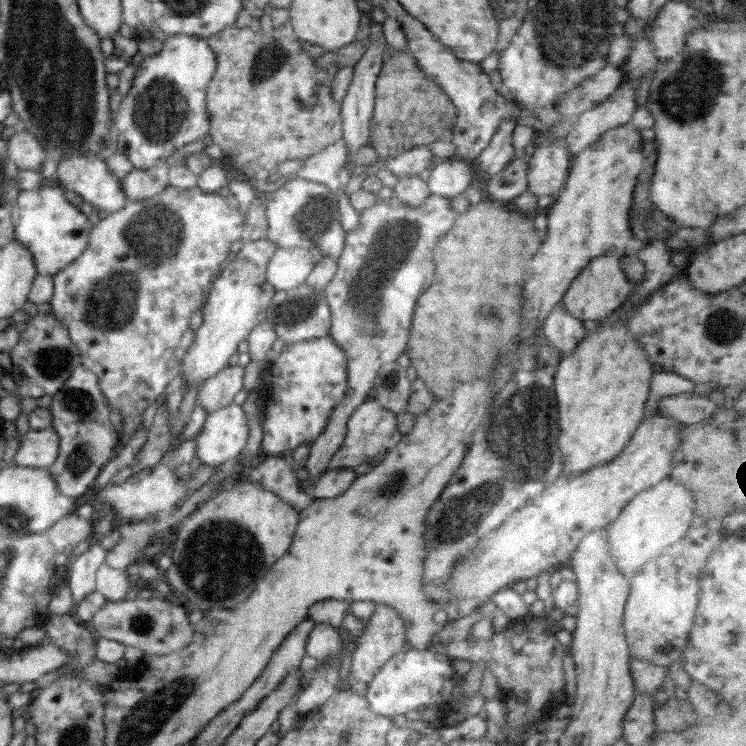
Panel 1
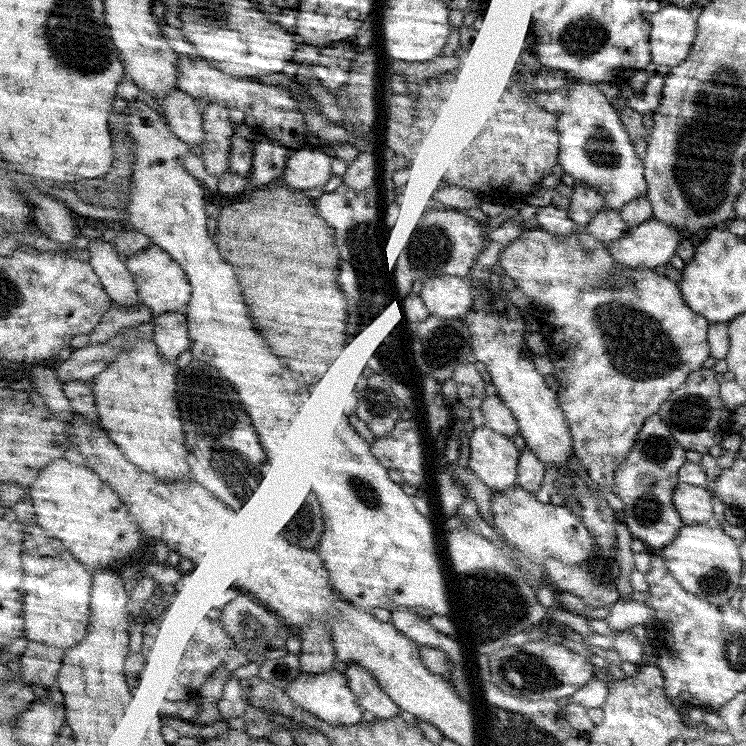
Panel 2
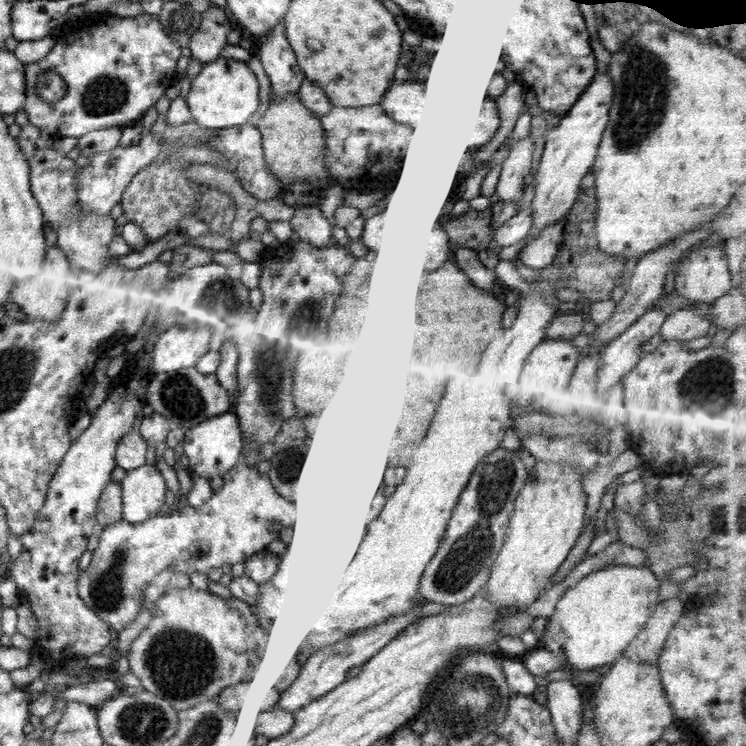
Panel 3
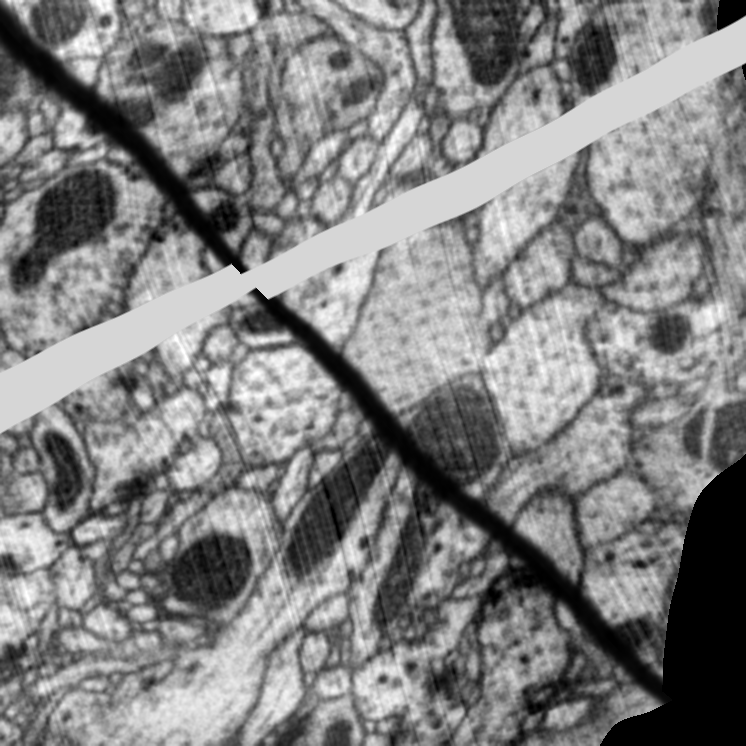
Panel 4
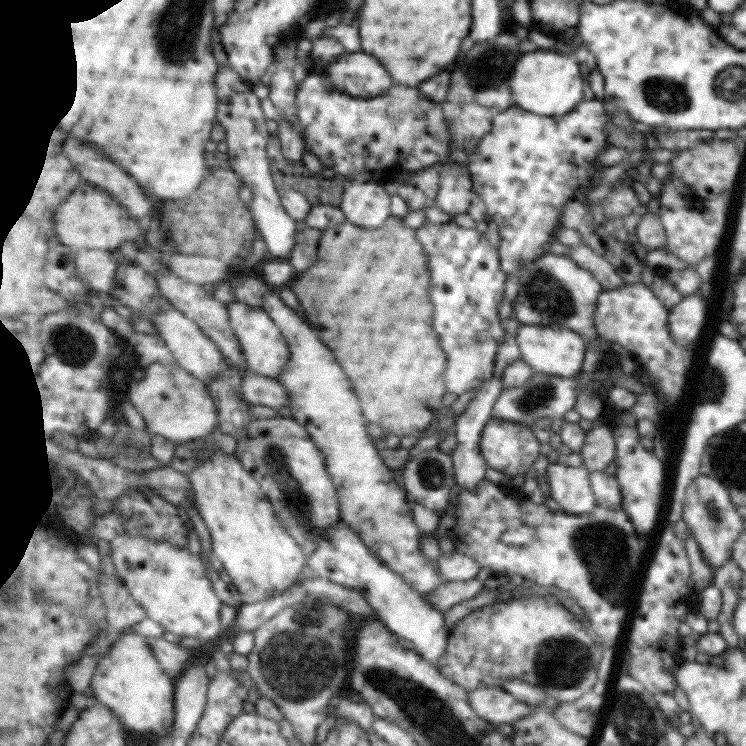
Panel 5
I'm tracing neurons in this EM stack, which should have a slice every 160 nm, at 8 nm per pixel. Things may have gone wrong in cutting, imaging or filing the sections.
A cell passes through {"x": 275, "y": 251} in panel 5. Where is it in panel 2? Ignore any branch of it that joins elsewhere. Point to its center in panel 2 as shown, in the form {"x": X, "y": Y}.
{"x": 152, "y": 63}

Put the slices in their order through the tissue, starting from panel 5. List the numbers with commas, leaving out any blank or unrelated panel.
5, 3, 2, 1, 4

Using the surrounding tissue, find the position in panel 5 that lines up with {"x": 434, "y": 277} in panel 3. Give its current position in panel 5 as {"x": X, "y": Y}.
{"x": 364, "y": 241}

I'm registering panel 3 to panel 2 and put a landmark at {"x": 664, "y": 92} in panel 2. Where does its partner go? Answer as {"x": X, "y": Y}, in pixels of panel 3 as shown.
{"x": 15, "y": 147}

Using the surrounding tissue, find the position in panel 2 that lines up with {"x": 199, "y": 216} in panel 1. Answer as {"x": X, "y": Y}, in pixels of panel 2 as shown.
{"x": 549, "y": 252}

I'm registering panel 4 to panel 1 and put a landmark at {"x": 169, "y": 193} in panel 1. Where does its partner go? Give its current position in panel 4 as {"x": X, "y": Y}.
{"x": 93, "y": 166}

